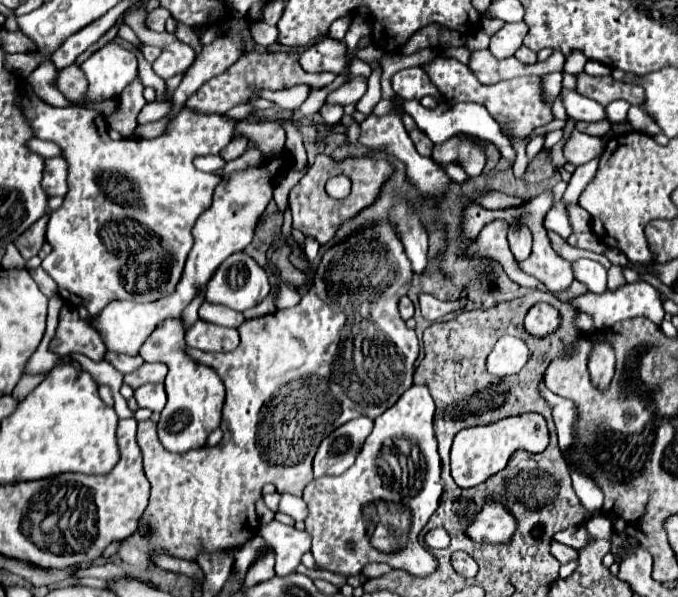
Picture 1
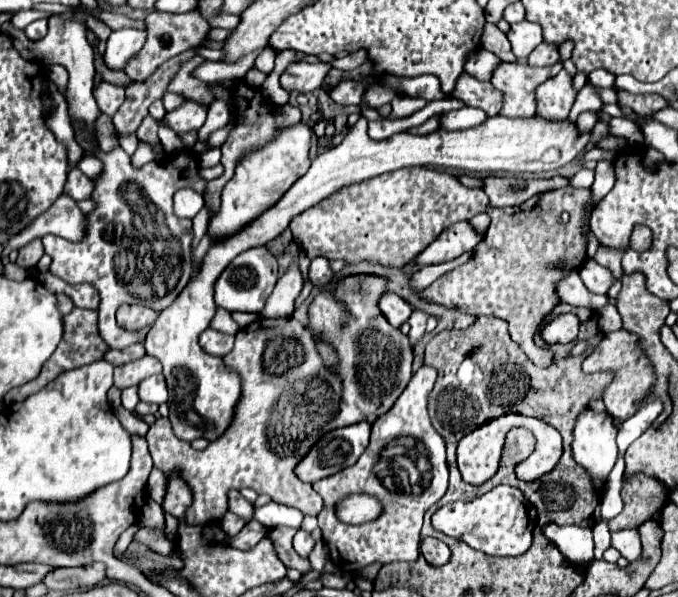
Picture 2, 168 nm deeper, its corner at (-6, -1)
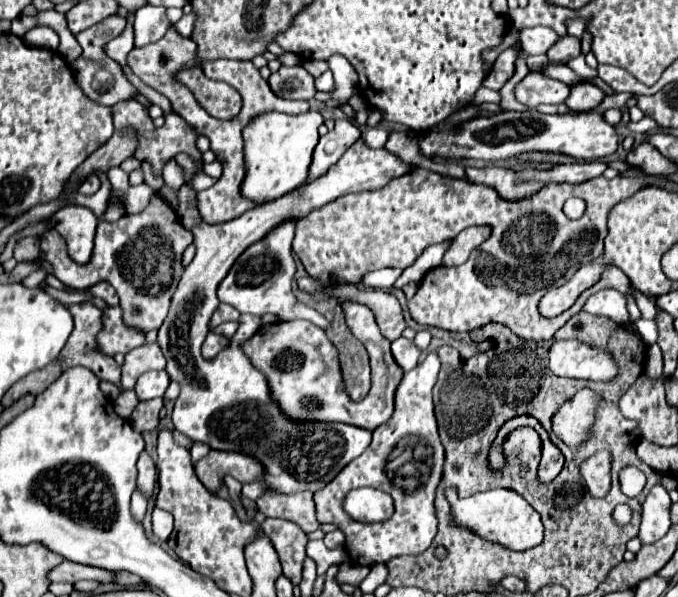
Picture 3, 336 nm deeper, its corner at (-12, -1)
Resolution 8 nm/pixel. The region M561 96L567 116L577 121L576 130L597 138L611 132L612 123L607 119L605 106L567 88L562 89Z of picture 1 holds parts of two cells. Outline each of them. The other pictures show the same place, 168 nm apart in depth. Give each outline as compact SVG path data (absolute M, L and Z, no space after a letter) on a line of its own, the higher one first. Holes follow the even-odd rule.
M563 88L561 91L561 98L565 111L570 119L584 122L598 122L599 120L606 120L608 118L605 106L585 98L579 92L571 91Z
M583 120L577 121L575 125L575 129L589 134L590 136L595 136L599 138L603 138L603 136L607 135L611 132L611 122L606 120L599 120L598 122L584 122Z

